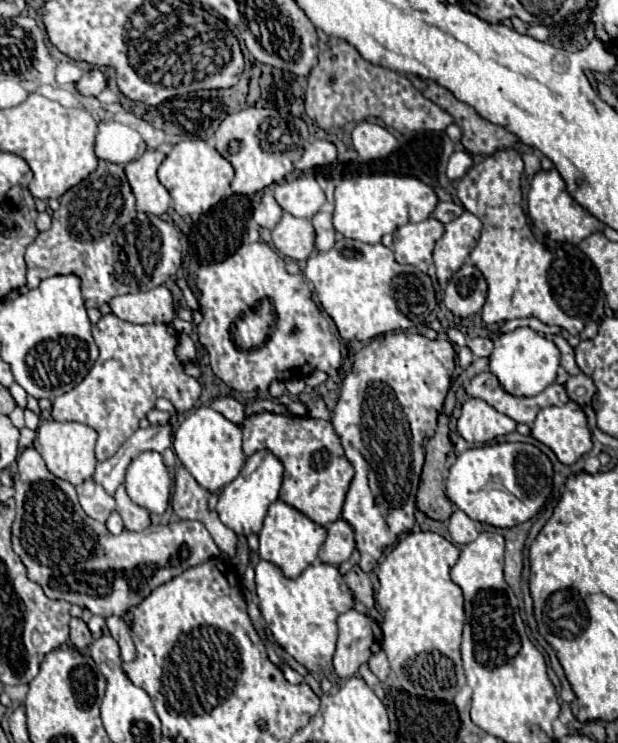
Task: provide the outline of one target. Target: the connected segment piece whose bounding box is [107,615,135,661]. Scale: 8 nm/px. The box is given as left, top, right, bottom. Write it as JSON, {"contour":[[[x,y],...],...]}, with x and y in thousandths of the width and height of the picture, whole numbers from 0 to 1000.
{"contour":[[[180,828],[180,830],[173,830],[173,844],[176,844],[183,860],[196,871],[196,887],[199,890],[212,890],[218,884],[218,873],[215,873],[215,863],[209,857],[206,838],[193,828]]]}

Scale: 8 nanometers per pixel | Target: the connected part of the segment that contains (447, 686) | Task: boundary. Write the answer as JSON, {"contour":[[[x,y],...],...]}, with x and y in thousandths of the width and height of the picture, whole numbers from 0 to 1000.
{"contour":[[[697,715],[662,717],[652,728],[639,734],[639,739],[623,750],[610,764],[615,791],[608,798],[608,812],[620,821],[623,836],[617,838],[620,849],[620,876],[633,892],[636,906],[642,908],[649,925],[675,938],[733,943],[739,930],[752,922],[752,908],[746,898],[746,847],[752,836],[749,825],[749,801],[746,793],[727,779],[730,763],[743,752],[743,739]]]}

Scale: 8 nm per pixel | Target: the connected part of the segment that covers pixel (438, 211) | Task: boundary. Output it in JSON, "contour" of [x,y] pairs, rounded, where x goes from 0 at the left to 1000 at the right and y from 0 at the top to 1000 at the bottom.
{"contour":[[[710,273],[710,276],[704,279],[704,284],[701,284],[701,292],[704,292],[707,297],[714,297],[714,300],[727,300],[727,297],[733,297],[739,289],[746,289],[746,284],[749,284],[749,279],[739,276],[739,273]]]}

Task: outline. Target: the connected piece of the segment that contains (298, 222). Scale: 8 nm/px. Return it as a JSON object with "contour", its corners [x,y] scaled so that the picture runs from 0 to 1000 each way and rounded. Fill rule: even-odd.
{"contour":[[[458,287],[448,306],[439,311],[445,335],[474,351],[494,351],[506,338],[506,306],[500,295],[481,295],[468,287]]]}

